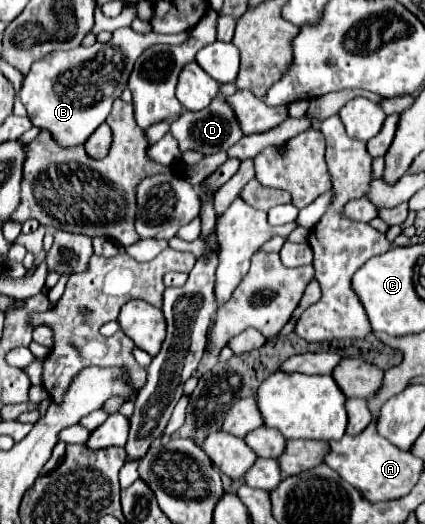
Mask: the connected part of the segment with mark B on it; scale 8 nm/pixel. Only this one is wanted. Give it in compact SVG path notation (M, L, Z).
M122 27L114 31L112 43L108 45L96 41L92 47L54 51L30 67L18 93L20 101L24 103L30 121L40 129L48 129L62 147L84 143L94 129L106 121L114 99L118 99L126 87L126 77L132 73L138 55L154 43L183 43L192 30L176 35L140 35L132 27Z

